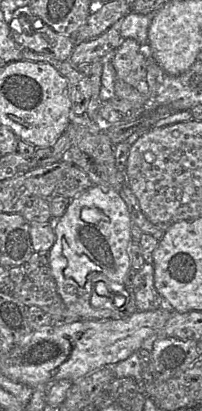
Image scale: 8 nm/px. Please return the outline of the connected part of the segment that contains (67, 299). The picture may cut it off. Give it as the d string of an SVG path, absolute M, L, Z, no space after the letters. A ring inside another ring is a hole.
M92 185L87 190L83 191L82 193L80 193L79 195L71 199L71 202L67 210L63 214L63 216L61 216L59 219L54 221L56 241L54 245L52 246L52 248L49 250L49 266L50 266L52 275L56 281L57 291L59 295L61 296L67 308L71 310L72 312L74 312L74 314L76 314L79 317L79 319L109 319L109 318L112 318L112 310L97 309L91 305L90 298L91 298L93 288L95 288L96 283L102 280L93 282L89 280L89 275L93 272L101 273L104 276L106 276L110 281L113 281L118 284L124 284L126 275L131 268L131 259L130 259L131 226L132 226L131 216L127 208L127 204L123 200L121 194L113 188L110 188L107 186L99 186L99 185Z

